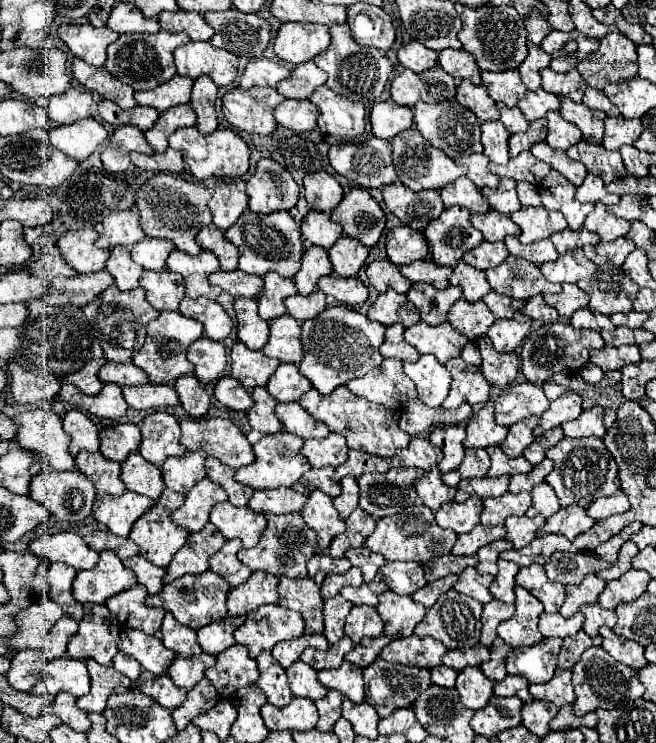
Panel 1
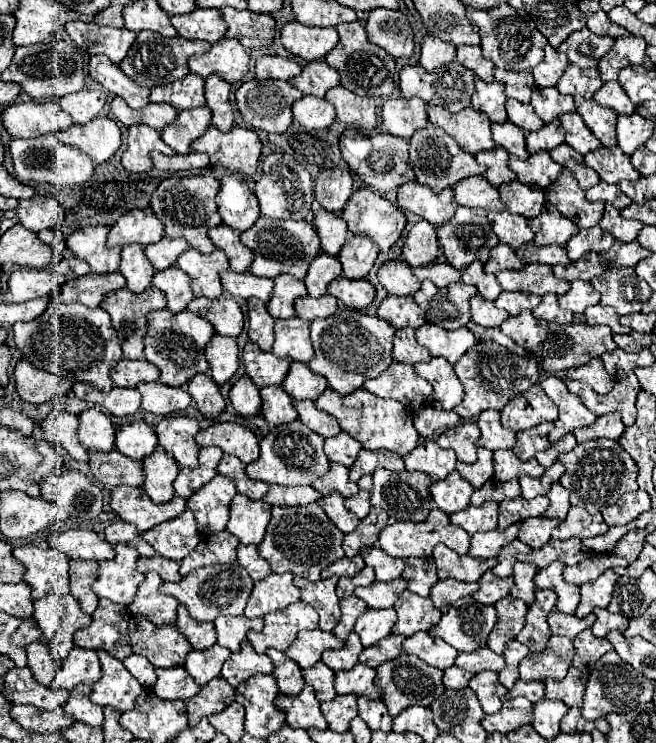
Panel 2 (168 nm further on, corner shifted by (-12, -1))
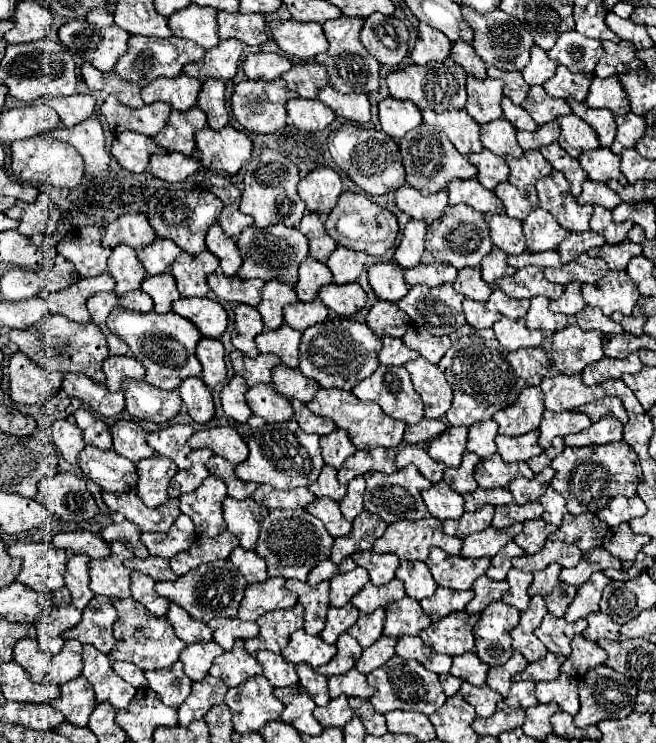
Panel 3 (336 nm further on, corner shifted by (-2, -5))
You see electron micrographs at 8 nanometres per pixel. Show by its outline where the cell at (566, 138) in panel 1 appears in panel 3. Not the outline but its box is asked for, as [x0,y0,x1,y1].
[558,115,600,157]

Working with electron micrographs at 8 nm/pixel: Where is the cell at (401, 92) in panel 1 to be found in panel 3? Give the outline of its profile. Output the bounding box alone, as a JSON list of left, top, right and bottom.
[386,57,466,113]

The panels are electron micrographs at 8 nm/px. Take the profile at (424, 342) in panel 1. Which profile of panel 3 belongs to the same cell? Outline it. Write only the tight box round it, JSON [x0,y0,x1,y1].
[402,327,452,363]

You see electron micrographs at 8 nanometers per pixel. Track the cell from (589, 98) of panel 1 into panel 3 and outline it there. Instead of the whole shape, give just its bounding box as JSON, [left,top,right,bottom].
[586,77,630,115]

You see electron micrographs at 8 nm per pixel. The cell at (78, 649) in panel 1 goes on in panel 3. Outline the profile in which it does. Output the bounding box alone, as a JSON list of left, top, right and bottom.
[62,595,116,655]

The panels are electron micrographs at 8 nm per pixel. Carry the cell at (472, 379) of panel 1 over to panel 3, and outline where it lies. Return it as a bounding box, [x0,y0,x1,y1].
[438,335,552,427]

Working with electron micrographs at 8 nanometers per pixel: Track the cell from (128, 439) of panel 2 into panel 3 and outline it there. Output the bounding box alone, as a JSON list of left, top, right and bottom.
[110,421,154,463]

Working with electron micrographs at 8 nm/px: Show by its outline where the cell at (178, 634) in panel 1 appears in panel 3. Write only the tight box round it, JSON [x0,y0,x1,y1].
[166,605,212,643]

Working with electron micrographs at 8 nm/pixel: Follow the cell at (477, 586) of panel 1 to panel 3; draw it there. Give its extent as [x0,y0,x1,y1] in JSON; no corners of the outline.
[466,577,508,615]

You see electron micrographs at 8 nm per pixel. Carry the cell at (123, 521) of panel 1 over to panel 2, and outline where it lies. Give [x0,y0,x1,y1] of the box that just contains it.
[110,487,186,533]

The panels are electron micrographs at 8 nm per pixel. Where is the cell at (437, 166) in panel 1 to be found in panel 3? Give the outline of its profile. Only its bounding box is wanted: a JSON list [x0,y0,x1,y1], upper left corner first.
[398,123,478,195]

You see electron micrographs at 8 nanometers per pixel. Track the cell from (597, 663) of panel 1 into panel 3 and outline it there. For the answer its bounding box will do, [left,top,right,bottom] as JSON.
[574,665,636,727]

